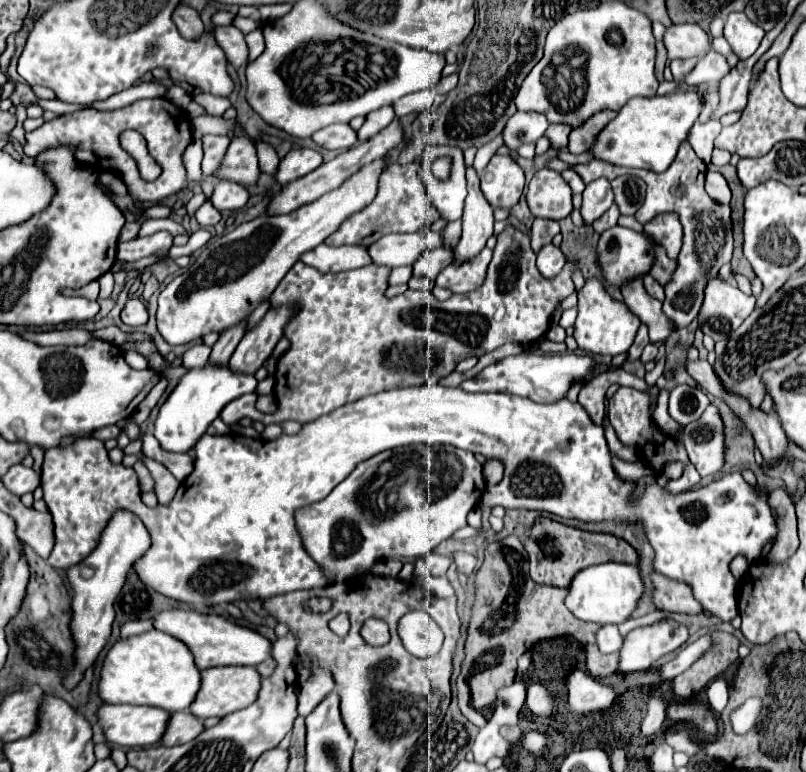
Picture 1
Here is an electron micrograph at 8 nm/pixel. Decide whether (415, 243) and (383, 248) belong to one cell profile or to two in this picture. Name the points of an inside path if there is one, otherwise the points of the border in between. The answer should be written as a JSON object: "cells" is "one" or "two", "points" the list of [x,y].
{"cells":"one","points":[[399,252]]}

